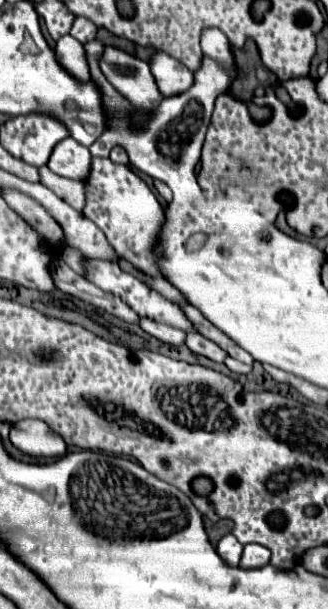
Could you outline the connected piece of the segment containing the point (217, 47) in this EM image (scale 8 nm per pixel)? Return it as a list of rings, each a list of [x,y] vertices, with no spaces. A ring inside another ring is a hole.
[[[207,29],[201,35],[201,49],[207,57],[211,57],[217,63],[223,63],[227,69],[235,69],[235,55],[231,49],[229,39],[219,29]]]

